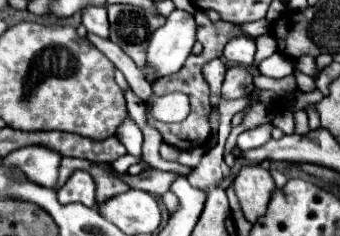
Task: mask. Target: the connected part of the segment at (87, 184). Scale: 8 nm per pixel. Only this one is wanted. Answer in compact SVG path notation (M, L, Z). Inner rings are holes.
M76 170L58 190L58 200L62 204L80 202L84 206L94 206L94 180L90 178L90 174L84 170Z

